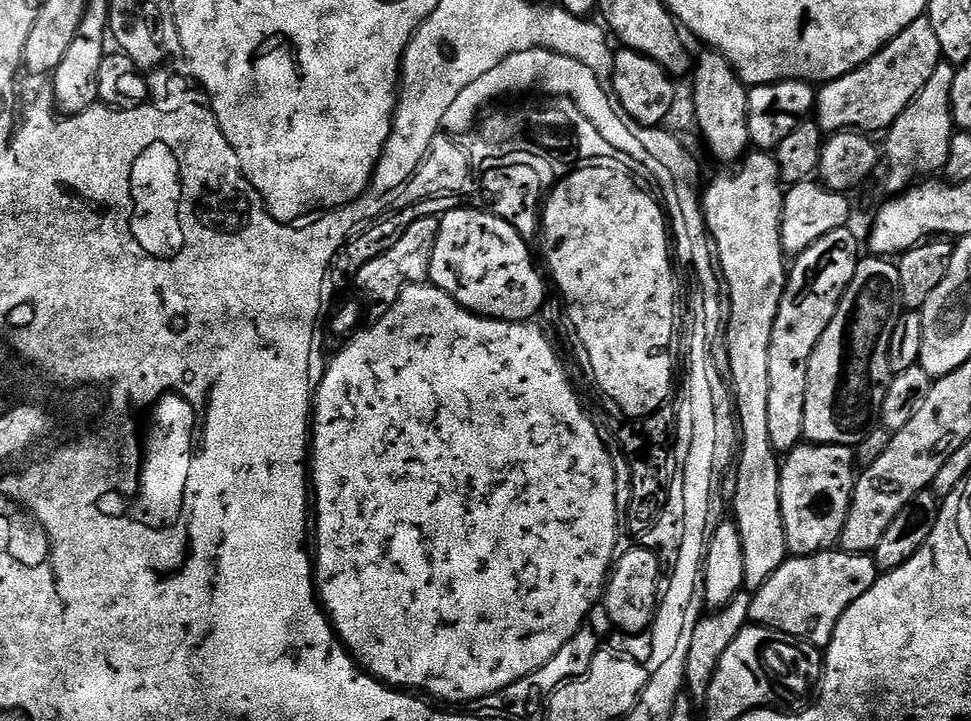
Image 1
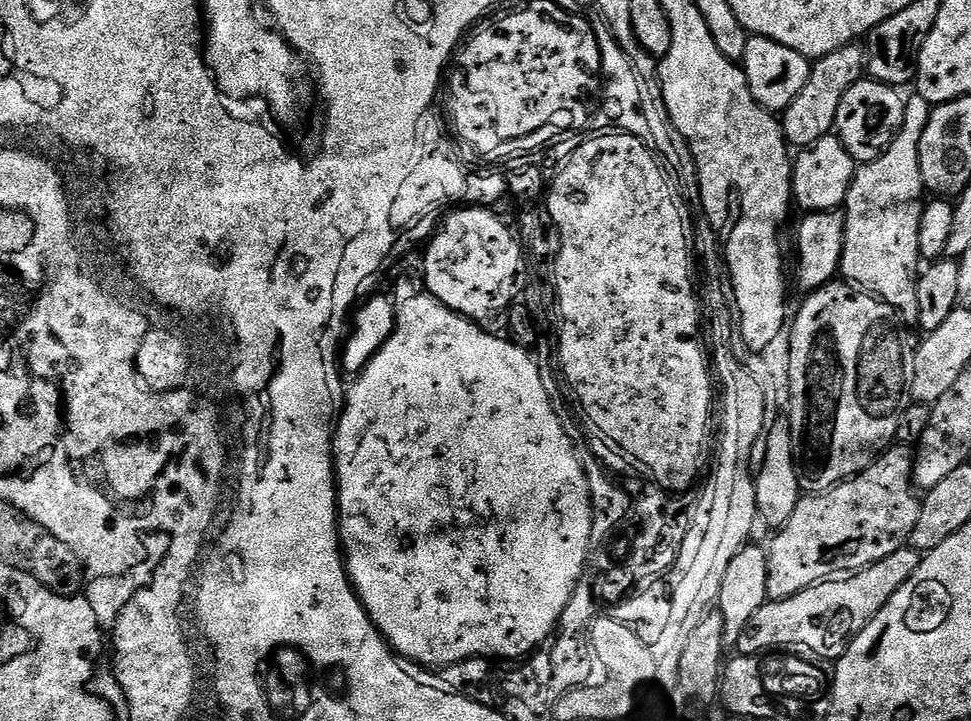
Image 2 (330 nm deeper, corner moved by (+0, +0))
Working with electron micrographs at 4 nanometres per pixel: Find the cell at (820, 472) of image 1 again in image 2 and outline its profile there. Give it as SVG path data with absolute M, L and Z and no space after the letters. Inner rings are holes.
M893 443L865 472L836 484L825 492L801 495L790 522L775 533L772 545L767 545L768 577L766 590L769 600L785 600L822 580L837 574L848 574L853 570L869 568L874 562L894 554L894 550L905 547L918 526L921 497L912 483L912 461L914 452L907 444Z

